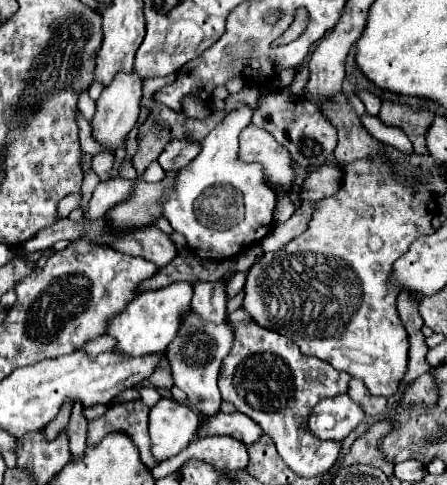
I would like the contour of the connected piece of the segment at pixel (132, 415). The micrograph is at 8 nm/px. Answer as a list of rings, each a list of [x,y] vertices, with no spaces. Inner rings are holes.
[[[142,401],[116,403],[102,417],[88,423],[88,445],[96,445],[104,435],[112,431],[124,431],[138,445],[142,463],[152,469],[156,465],[156,459],[152,459],[150,455],[148,413],[150,407],[146,407]]]

